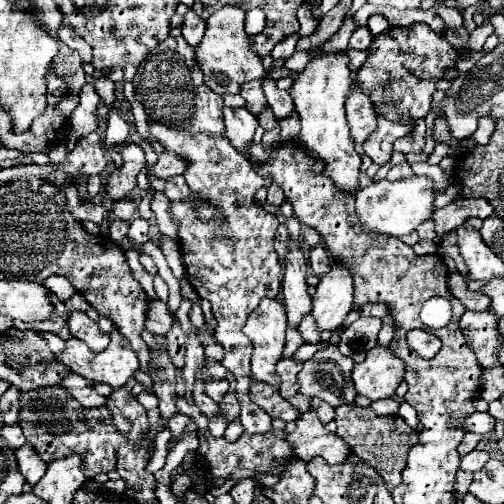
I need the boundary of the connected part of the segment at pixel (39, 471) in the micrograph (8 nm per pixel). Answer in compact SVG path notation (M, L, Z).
M25 443L15 453L17 453L17 461L19 461L19 469L21 469L23 477L27 479L27 483L35 485L43 477L47 463L41 461L41 457L37 455L37 451L31 443Z

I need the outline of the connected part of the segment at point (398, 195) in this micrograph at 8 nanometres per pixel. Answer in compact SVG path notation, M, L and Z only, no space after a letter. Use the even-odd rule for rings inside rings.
M411 175L399 181L379 181L357 191L357 213L363 229L377 231L391 237L403 237L429 221L435 213L435 183L425 175Z

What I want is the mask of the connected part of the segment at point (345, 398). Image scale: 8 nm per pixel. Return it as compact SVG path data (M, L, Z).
M329 345L305 361L303 371L299 373L299 393L319 397L333 407L351 405L357 397L351 369L353 361L349 357L343 357L337 345Z

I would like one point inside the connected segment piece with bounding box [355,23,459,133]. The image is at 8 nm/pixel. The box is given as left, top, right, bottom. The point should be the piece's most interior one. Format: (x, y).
(400, 75)

